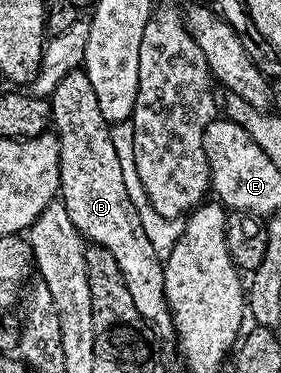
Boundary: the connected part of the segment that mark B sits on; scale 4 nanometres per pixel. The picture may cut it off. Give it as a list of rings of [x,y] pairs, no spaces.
[[[82,68],[73,70],[61,79],[49,100],[53,131],[59,138],[61,155],[58,196],[69,213],[69,218],[84,239],[105,247],[105,251],[109,251],[113,259],[117,259],[117,267],[121,267],[121,275],[125,275],[125,287],[129,287],[129,296],[137,311],[141,311],[147,324],[155,330],[156,338],[163,343],[174,342],[175,321],[171,318],[171,308],[165,295],[164,258],[153,251],[153,243],[149,243],[149,235],[145,235],[145,227],[141,227],[141,215],[125,187],[125,175],[121,171],[121,149],[115,146],[115,141],[111,138],[112,126],[105,115],[101,115],[101,107],[97,107],[97,94],[93,91],[93,83],[89,83],[89,75]]]

